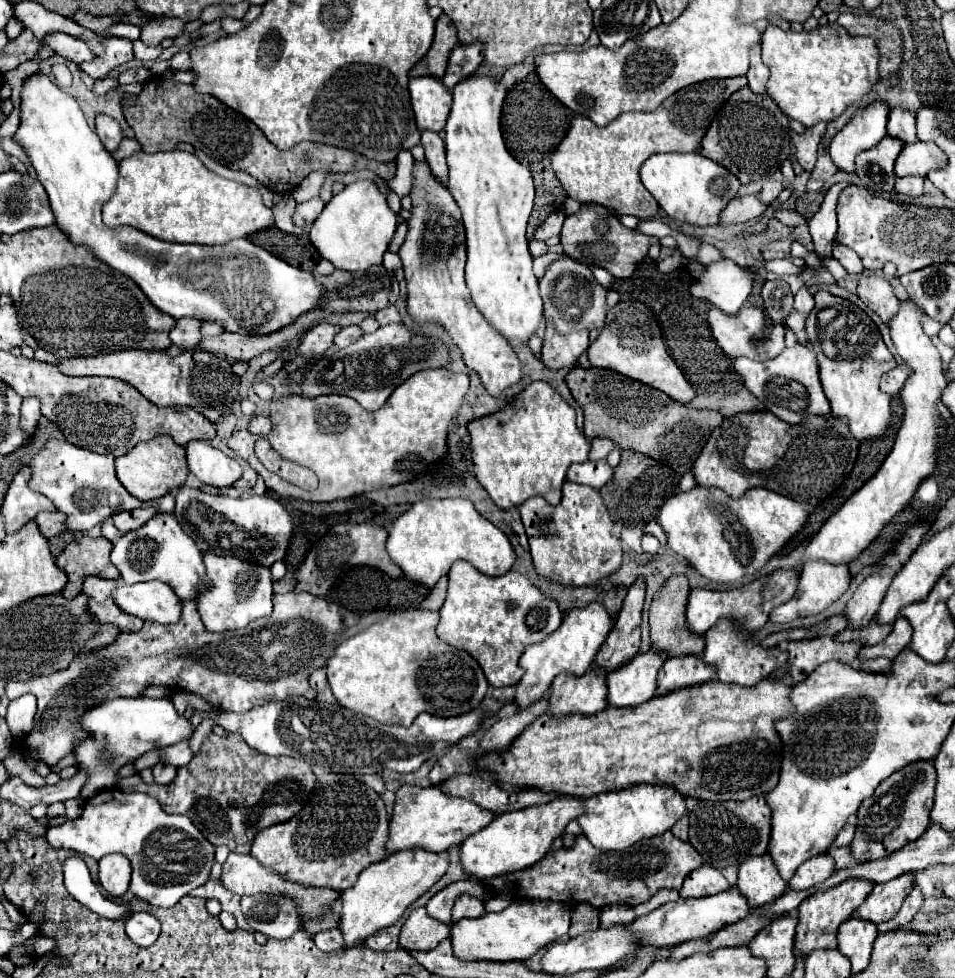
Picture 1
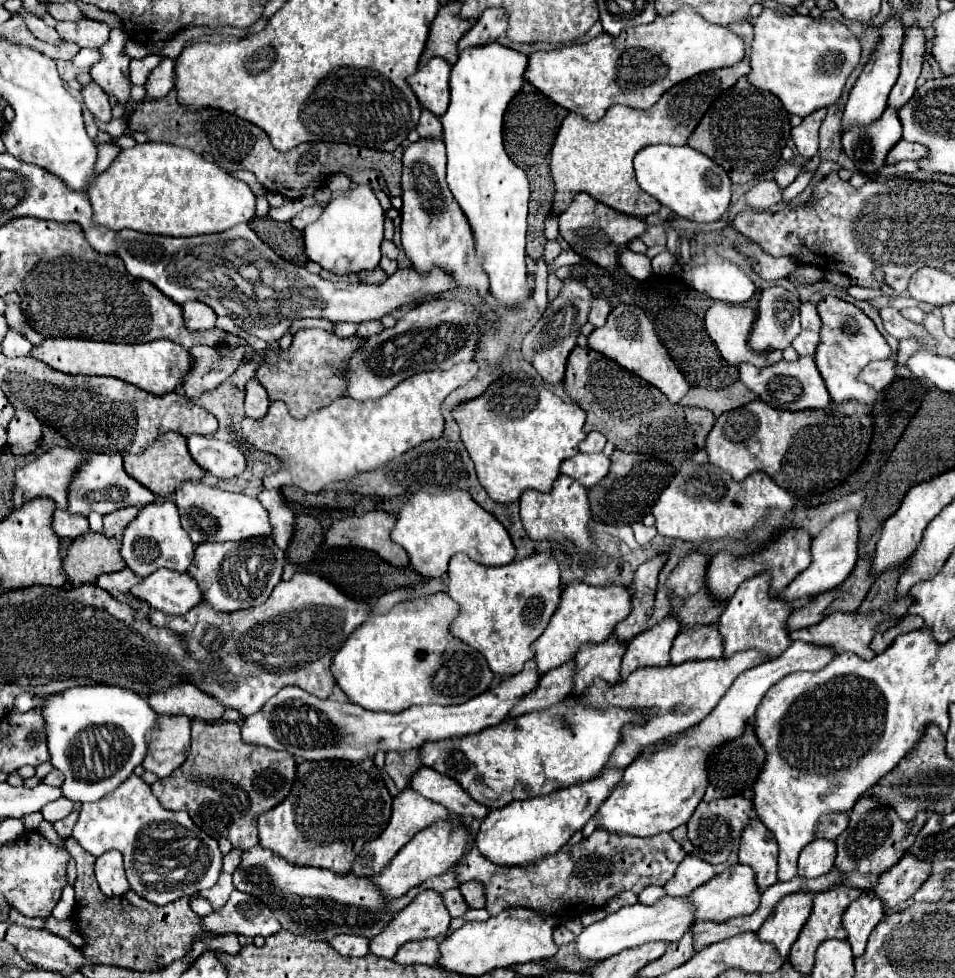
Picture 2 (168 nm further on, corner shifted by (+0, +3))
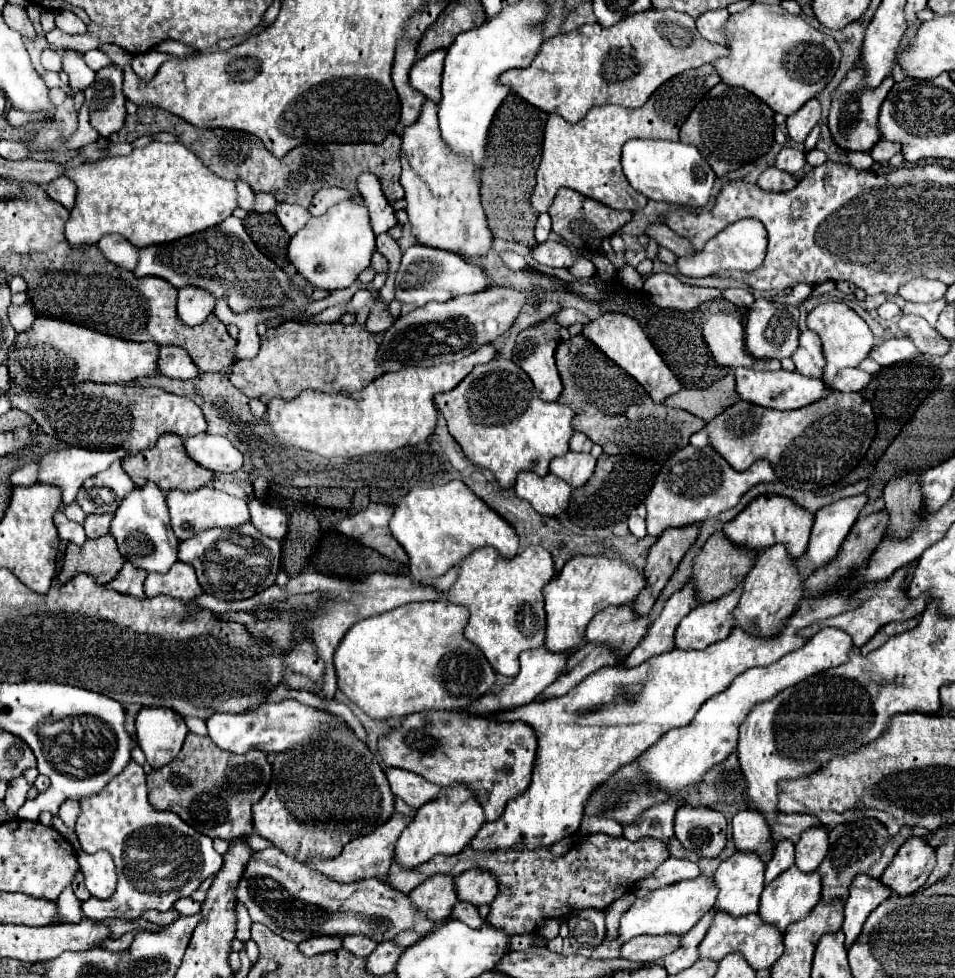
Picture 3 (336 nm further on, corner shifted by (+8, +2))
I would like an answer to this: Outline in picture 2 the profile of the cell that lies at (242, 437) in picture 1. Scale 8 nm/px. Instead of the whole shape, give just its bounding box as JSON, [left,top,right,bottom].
[241,362,477,492]

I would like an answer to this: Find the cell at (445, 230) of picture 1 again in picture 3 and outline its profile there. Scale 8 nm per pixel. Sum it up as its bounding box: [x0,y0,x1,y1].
[401,99,493,257]

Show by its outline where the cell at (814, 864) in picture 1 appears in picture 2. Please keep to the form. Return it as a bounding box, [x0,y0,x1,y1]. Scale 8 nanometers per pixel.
[799,840,835,878]

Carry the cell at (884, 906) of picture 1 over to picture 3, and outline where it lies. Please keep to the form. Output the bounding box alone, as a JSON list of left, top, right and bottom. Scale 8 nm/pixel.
[881,837,935,897]

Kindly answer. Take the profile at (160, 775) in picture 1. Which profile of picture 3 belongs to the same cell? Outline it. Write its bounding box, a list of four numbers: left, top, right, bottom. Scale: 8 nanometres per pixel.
[135,707,189,767]

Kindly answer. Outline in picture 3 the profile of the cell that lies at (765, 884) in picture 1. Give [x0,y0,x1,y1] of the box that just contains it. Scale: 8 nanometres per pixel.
[733,811,773,857]

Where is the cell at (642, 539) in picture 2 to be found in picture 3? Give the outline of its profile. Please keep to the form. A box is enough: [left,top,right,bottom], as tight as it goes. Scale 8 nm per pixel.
[629,515,647,537]

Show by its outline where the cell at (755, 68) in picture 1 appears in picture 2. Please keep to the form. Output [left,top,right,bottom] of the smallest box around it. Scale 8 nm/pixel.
[729,20,753,52]

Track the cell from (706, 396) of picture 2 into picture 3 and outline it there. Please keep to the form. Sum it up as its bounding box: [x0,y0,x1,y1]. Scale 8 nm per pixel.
[663,371,739,423]

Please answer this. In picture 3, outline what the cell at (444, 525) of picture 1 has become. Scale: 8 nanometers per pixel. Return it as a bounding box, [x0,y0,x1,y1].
[391,481,519,583]

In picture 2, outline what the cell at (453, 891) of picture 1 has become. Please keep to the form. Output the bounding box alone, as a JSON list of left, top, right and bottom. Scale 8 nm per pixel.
[443,888,467,918]

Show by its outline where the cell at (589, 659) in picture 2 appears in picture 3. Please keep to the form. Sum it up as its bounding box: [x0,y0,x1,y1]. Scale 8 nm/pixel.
[585,605,651,657]

